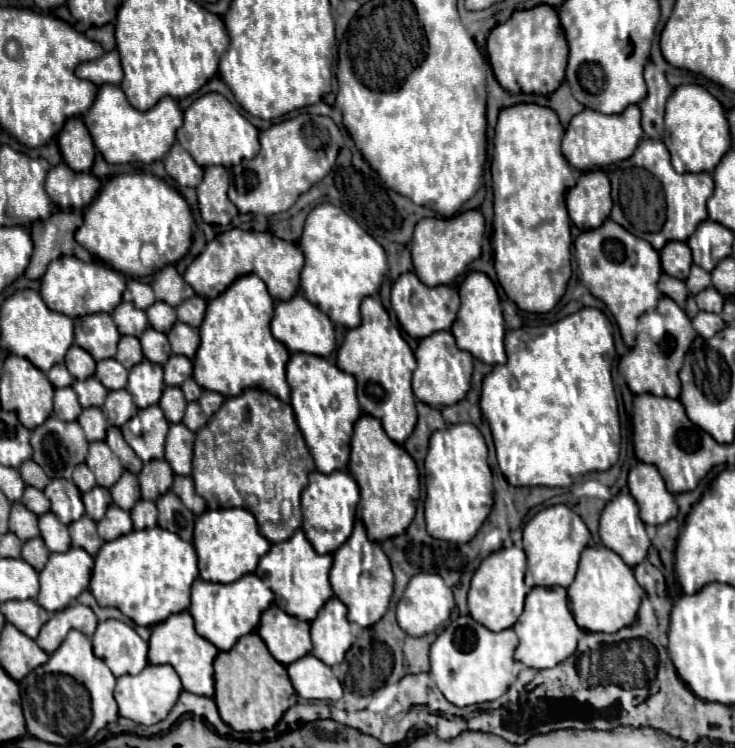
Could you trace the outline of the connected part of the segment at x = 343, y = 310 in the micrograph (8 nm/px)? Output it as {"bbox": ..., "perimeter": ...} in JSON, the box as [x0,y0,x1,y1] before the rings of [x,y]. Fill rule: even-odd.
{"bbox":[300,203,388,325],"perimeter":[[[322,203],[306,217],[300,249],[306,257],[300,287],[308,301],[320,305],[320,309],[338,325],[360,325],[360,303],[364,297],[378,293],[388,267],[384,247],[340,207]]]}

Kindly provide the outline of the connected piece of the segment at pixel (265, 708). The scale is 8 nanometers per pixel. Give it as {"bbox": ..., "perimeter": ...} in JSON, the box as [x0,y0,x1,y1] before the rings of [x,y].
{"bbox":[214,633,294,731],"perimeter":[[[248,633],[230,651],[218,653],[214,671],[214,701],[222,721],[236,731],[272,729],[282,713],[290,707],[290,695],[294,695],[294,687],[286,667],[268,653],[268,647],[258,633]]]}

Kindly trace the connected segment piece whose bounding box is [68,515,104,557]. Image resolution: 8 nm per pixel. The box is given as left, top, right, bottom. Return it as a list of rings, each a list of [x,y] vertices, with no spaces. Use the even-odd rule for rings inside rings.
[[[88,515],[80,517],[80,521],[72,521],[68,525],[70,531],[70,539],[74,547],[82,547],[84,551],[88,551],[92,557],[100,551],[100,545],[104,543],[96,531],[96,521],[92,521]]]

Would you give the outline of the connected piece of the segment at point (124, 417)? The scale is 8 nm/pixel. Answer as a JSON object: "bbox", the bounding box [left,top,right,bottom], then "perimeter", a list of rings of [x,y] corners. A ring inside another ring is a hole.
{"bbox":[102,389,138,427],"perimeter":[[[126,389],[110,391],[106,397],[106,403],[102,405],[102,413],[110,421],[110,425],[116,425],[116,427],[122,427],[136,411],[138,411],[138,407],[134,405],[134,401]]]}

